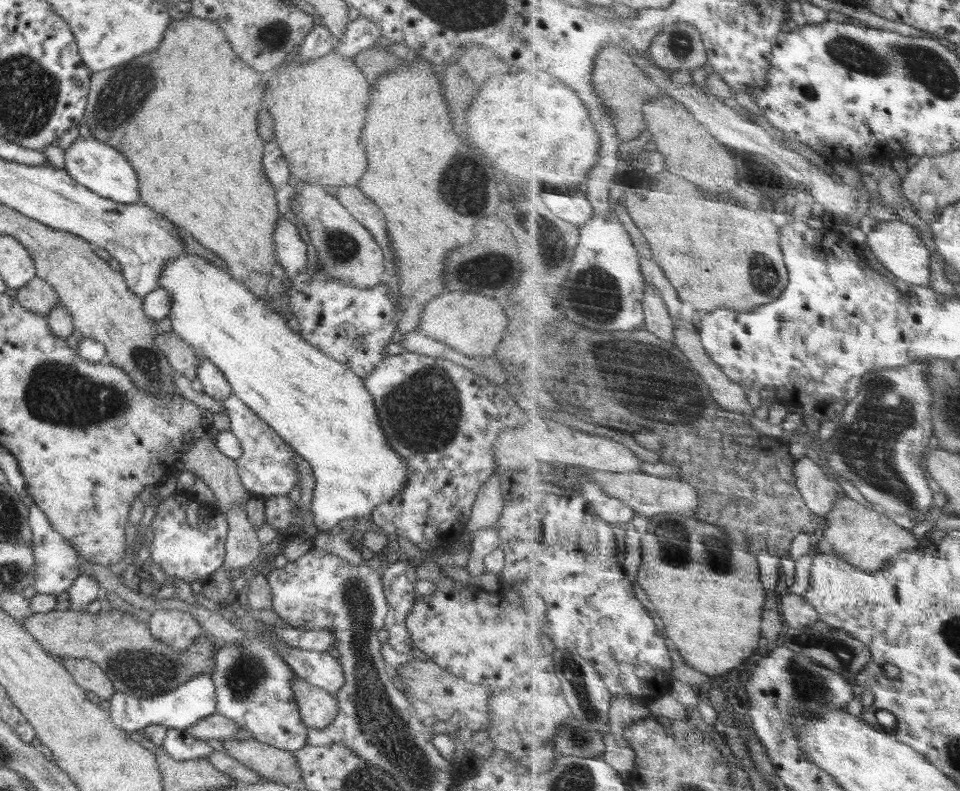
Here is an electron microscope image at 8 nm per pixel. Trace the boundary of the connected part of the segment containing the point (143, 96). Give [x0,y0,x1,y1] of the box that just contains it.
[82,15,283,299]

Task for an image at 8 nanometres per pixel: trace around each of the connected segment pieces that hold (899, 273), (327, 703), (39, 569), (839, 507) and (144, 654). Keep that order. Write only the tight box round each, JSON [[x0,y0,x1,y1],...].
[[867,220,932,285],[292,676,338,730],[29,504,81,596],[824,495,921,573],[23,609,217,698]]

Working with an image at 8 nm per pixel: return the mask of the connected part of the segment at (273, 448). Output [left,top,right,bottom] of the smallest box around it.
[220,394,300,498]

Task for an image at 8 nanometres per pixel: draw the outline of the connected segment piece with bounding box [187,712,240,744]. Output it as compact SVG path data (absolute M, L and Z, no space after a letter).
M217 712L201 718L196 725L190 727L187 732L197 740L207 741L211 743L218 743L232 739L238 729L234 722L228 721L225 716L218 714Z

